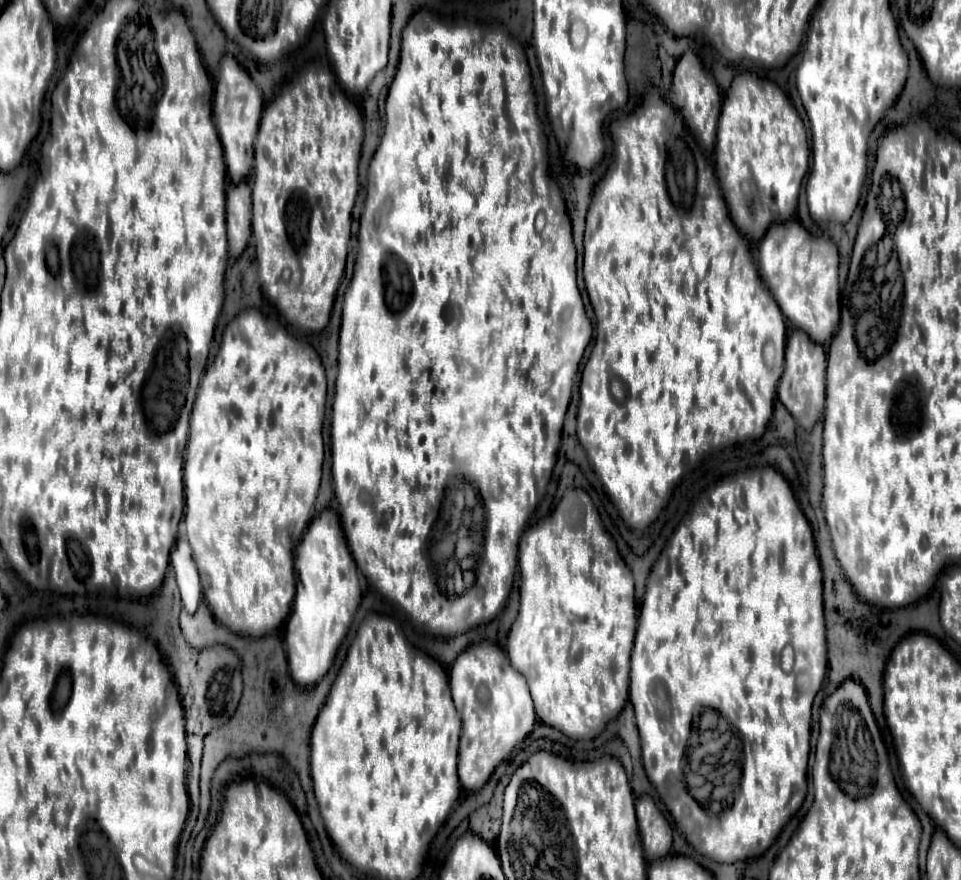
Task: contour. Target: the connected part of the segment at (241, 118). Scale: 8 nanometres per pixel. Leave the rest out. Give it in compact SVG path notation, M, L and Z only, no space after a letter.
M223 56L221 70L215 88L215 102L213 102L213 120L217 126L217 134L221 138L227 174L231 184L243 182L251 168L253 168L253 142L257 134L257 126L263 112L263 98L257 84L249 78L249 74L239 66L233 56Z

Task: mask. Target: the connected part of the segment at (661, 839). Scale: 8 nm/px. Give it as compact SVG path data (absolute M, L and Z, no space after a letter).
M649 796L637 798L635 808L637 808L637 824L645 858L649 862L665 858L671 852L669 822L663 818L663 814L657 810L655 802Z

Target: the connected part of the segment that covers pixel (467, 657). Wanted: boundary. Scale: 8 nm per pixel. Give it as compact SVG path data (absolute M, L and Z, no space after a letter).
M481 642L477 646L471 646L463 654L457 656L449 670L449 686L451 686L451 696L457 706L457 712L463 722L463 732L461 732L461 746L459 746L459 782L467 792L477 792L485 786L489 776L495 772L495 768L509 758L509 754L515 750L517 744L525 740L533 732L533 726L537 722L535 710L533 710L533 700L527 688L527 682L513 666L509 666L507 654L497 648L491 642Z

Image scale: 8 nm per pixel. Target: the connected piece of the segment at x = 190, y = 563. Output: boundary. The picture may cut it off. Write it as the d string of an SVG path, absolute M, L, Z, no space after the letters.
M179 536L175 548L171 550L171 566L177 576L177 586L181 594L181 604L187 614L195 614L203 594L201 594L201 582L199 572L191 554L191 546L185 538Z

